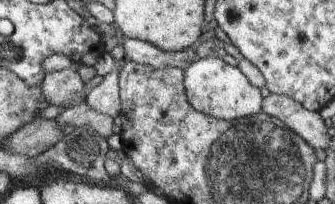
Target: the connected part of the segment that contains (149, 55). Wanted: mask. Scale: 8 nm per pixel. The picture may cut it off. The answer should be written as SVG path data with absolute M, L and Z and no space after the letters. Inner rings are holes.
M121 36L121 40L125 49L125 60L135 61L157 69L173 67L185 70L185 66L190 64L187 59L187 49L167 52L147 41L123 36Z

